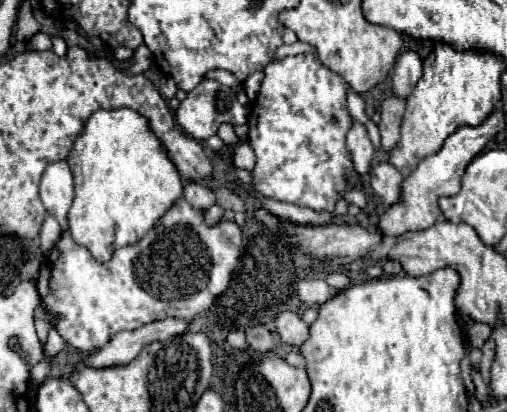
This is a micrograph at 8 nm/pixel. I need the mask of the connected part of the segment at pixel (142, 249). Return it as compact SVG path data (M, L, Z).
M179 198L173 208L159 220L159 224L149 230L143 240L139 240L139 244L119 248L105 264L97 262L87 248L77 246L71 236L63 232L61 240L47 254L41 266L37 290L43 306L59 316L57 330L61 336L81 352L95 352L103 348L113 334L121 330L141 328L147 322L165 318L181 318L193 322L227 288L237 266L239 252L241 230L235 222L219 222L215 226L207 226L203 212L191 208L185 198Z

